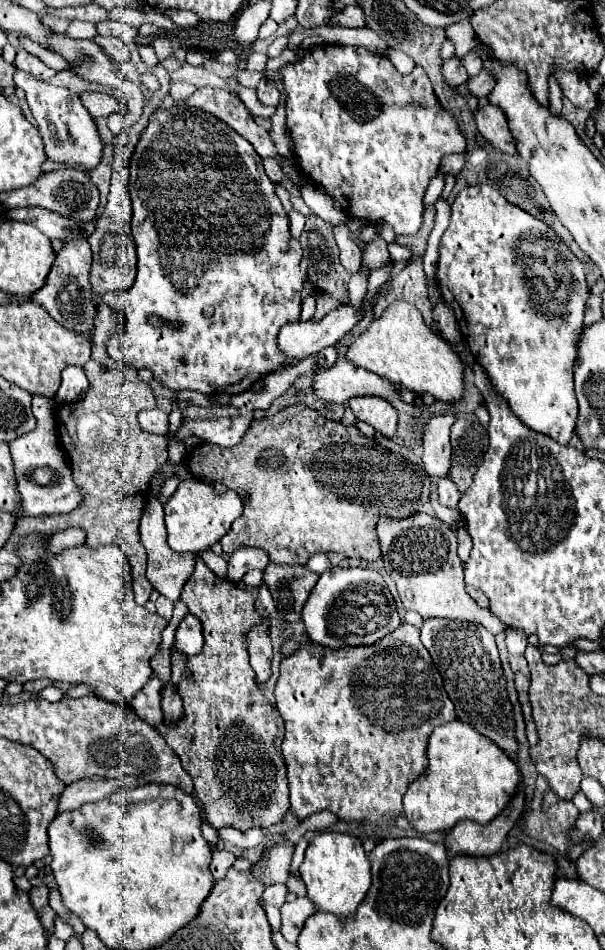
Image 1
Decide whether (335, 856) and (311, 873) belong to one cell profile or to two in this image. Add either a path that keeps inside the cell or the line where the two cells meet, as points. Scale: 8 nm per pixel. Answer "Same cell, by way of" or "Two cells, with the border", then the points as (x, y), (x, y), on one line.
Same cell, by way of (321, 863)

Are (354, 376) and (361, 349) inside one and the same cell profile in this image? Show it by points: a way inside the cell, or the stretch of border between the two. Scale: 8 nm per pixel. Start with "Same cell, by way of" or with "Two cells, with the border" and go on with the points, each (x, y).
Two cells, with the border (370, 323), (370, 326), (365, 328), (364, 332), (357, 334), (357, 337), (352, 337), (349, 346), (347, 346), (345, 356), (354, 365), (383, 377)

